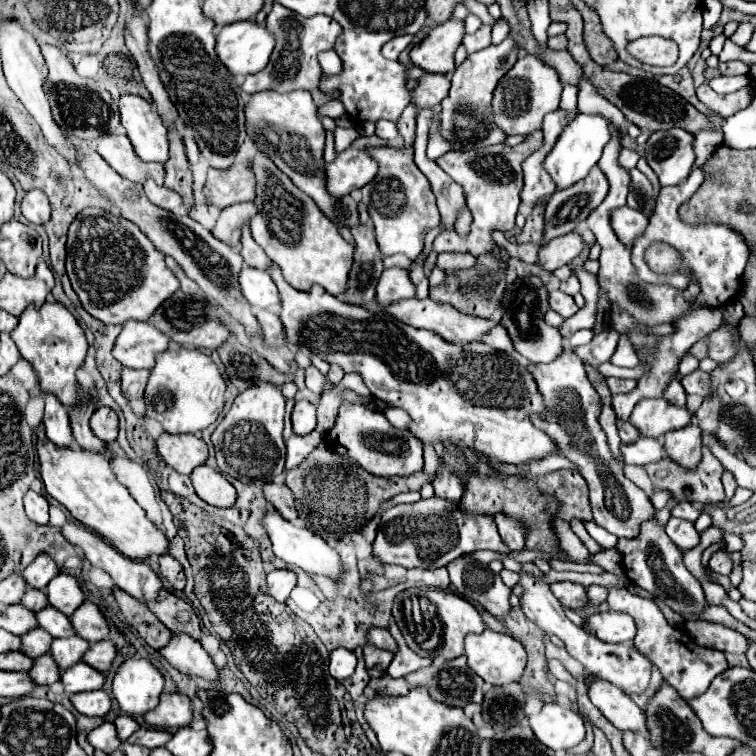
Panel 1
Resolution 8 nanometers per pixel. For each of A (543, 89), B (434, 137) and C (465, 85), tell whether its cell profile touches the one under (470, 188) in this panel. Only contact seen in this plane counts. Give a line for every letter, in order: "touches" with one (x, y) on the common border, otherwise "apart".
A: touches (533, 132)
B: touches (443, 155)
C: touches (476, 148)

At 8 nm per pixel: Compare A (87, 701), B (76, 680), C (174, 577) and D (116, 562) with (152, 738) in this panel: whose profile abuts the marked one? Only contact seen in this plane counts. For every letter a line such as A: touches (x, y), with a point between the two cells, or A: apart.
A: apart
B: apart
C: apart
D: apart

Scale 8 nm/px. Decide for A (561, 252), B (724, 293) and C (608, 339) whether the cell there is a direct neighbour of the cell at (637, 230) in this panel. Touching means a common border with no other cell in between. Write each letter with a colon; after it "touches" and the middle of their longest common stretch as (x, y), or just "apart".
A: apart
B: touches (643, 231)
C: apart

